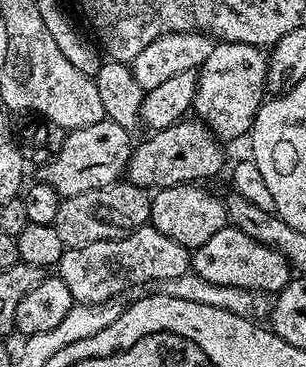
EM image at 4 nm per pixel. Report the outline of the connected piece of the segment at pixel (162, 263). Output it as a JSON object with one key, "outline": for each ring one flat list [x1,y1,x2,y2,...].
{"outline":[[146,224,135,232,131,232,127,238,87,244,83,248,74,250,66,249,57,262,55,270,63,280,63,284,67,286,67,292,71,292,74,303,83,306,98,306,104,302,110,302,113,298,121,298,129,285,145,286,148,282,164,284,190,273,191,251,183,244,175,244,175,240,163,236,163,232,159,232,151,224]]}

